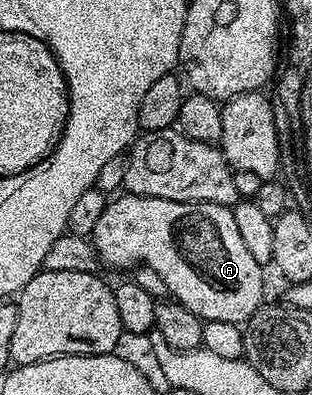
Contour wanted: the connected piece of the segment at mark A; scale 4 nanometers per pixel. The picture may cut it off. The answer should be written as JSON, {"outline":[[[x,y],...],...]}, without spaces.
{"outline":[[[129,194],[114,199],[100,214],[92,237],[99,261],[105,267],[107,264],[110,268],[133,270],[145,266],[156,270],[168,285],[171,297],[203,322],[232,322],[242,326],[253,312],[263,307],[264,268],[244,247],[230,208]]]}

